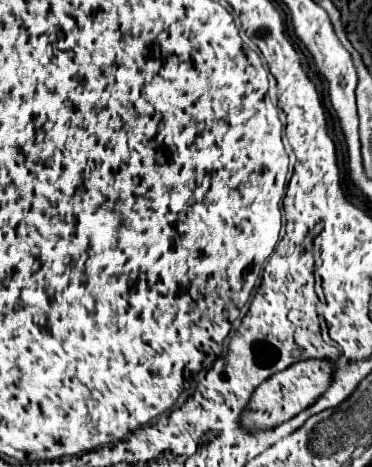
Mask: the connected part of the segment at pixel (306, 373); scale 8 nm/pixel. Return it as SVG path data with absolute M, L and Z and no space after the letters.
M314 358L300 360L288 366L286 370L276 372L254 390L254 396L250 398L246 410L242 412L242 420L240 420L242 428L248 428L250 432L268 430L290 420L294 414L314 404L328 390L332 376L334 376L334 364L330 360L314 360Z

